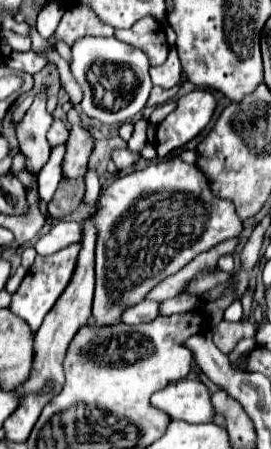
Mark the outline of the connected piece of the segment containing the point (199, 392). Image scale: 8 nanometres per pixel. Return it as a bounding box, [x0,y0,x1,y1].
[150,380,214,424]

